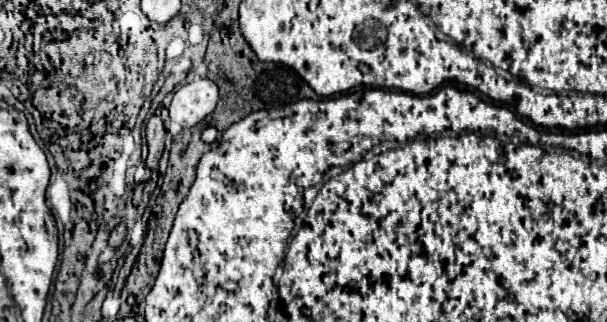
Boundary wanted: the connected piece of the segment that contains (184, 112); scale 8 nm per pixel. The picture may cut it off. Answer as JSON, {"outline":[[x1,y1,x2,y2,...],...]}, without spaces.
{"outline":[[197,78,173,94,169,116,183,128,197,126,217,104,217,84,209,78]]}

